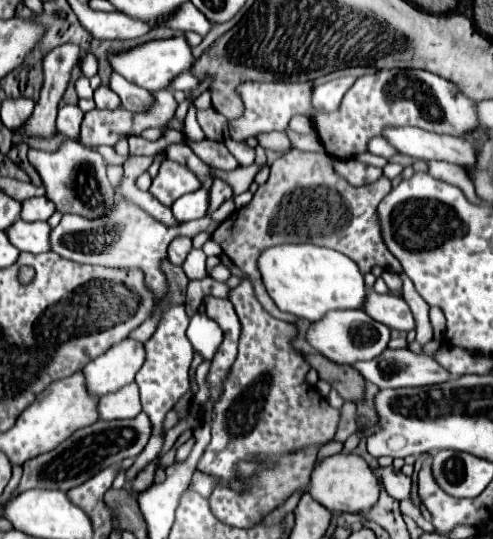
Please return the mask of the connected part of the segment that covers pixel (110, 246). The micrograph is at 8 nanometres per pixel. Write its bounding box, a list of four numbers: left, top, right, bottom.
[50,202,218,306]

